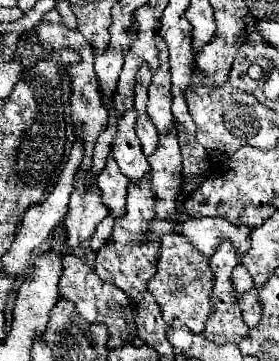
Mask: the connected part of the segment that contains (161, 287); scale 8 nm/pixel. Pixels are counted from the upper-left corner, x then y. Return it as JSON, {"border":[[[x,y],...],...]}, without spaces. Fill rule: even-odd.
{"border":[[[170,234],[168,238],[162,238],[160,256],[156,262],[156,274],[148,282],[148,292],[156,298],[164,322],[172,322],[174,318],[180,318],[188,328],[194,332],[202,332],[204,322],[210,314],[210,302],[208,294],[212,290],[212,270],[208,266],[208,256],[200,254],[192,244],[188,244],[186,238],[180,238],[176,234]]]}

